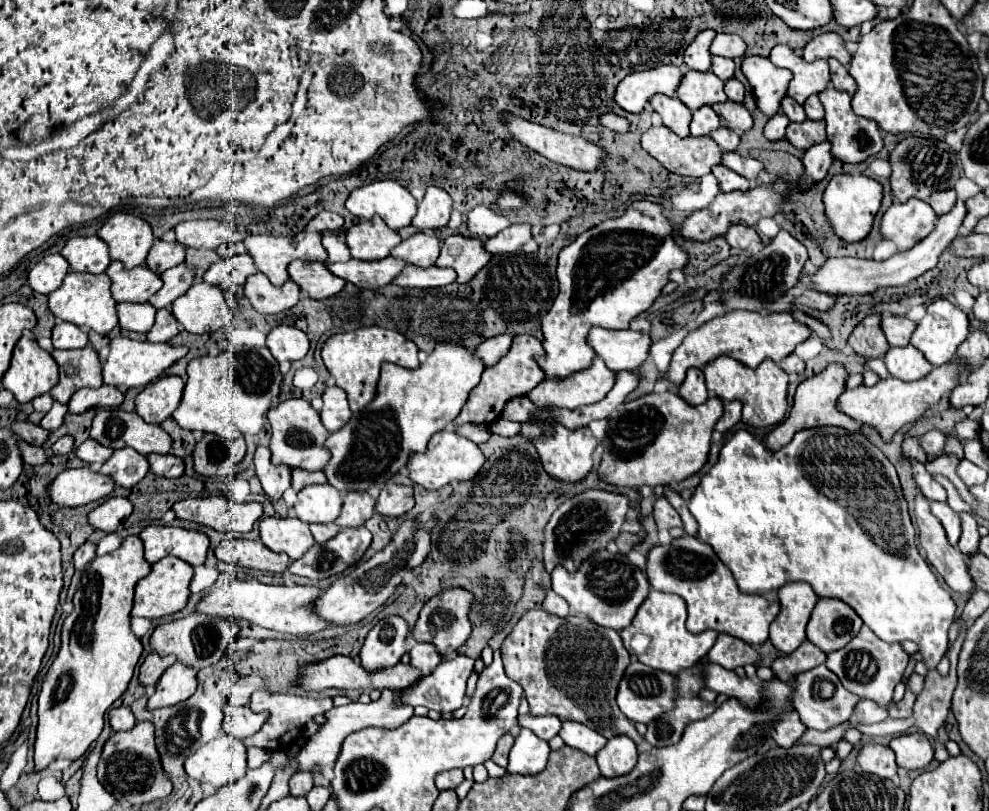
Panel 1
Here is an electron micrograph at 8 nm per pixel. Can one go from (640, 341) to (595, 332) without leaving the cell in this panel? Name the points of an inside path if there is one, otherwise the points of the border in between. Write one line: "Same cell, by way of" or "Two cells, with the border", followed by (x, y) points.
Same cell, by way of (638, 344)

